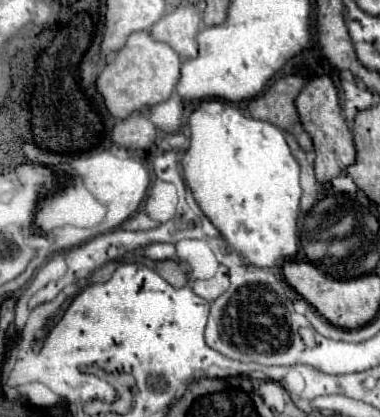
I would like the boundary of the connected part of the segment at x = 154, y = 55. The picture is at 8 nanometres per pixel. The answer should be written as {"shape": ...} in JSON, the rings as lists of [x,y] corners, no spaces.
{"shape":[[[134,32],[124,48],[106,64],[102,74],[98,76],[96,88],[104,98],[108,112],[114,118],[126,118],[134,110],[142,110],[142,106],[154,106],[170,98],[174,86],[180,78],[180,56],[164,42],[152,40],[148,32]]]}

